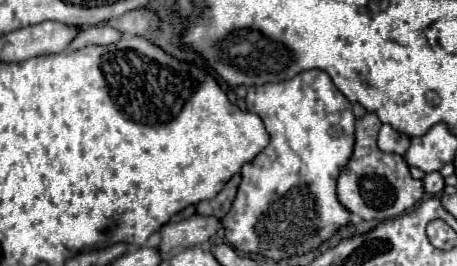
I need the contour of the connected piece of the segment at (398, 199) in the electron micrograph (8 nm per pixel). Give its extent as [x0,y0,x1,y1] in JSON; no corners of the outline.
[337,113,425,221]

